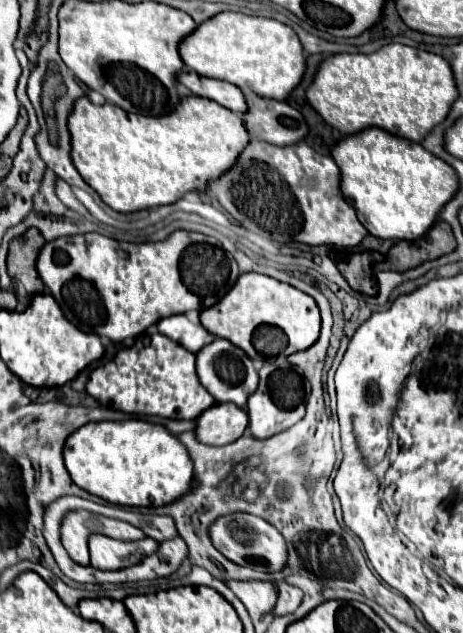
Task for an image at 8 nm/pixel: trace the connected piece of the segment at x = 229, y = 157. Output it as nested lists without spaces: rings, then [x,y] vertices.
[[[83,97],[73,107],[69,117],[69,131],[73,145],[71,157],[75,167],[83,179],[101,195],[101,199],[119,213],[171,205],[189,191],[205,191],[207,181],[213,181],[219,177],[219,173],[231,169],[231,165],[237,161],[237,155],[245,149],[247,141],[251,141],[241,115],[203,97],[183,97],[175,111],[163,117],[133,115],[111,103],[97,107],[87,97]]]

